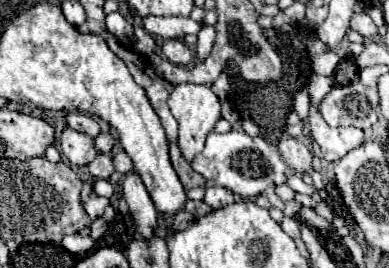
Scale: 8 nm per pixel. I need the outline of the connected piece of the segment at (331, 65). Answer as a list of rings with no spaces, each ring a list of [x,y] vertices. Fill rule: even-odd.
[[[324,52],[324,54],[320,54],[320,56],[314,56],[314,72],[316,74],[320,74],[320,76],[332,76],[334,74],[334,70],[336,70],[336,66],[338,66],[338,62],[340,62],[340,56],[338,56],[338,52]]]

